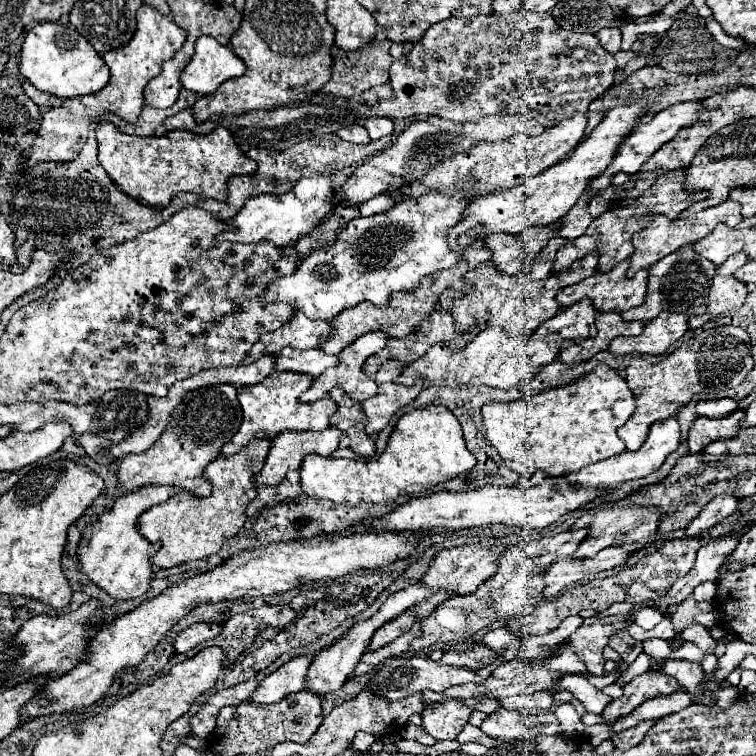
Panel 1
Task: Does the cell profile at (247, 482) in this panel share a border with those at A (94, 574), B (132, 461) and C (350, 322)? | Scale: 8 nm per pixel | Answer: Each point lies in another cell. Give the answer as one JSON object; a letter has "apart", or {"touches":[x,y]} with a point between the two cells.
{"A":{"touches":[144,536]},"B":{"touches":[197,496]},"C":"apart"}

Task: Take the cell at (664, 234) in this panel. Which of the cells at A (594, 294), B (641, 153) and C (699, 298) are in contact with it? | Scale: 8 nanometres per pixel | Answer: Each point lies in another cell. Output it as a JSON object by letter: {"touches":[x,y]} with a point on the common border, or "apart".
{"A":{"touches":[635,272]},"B":"apart","C":{"touches":[668,254]}}

